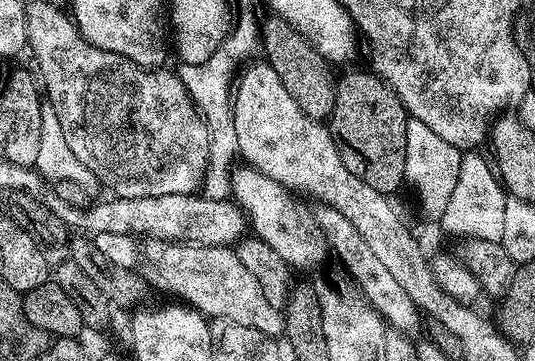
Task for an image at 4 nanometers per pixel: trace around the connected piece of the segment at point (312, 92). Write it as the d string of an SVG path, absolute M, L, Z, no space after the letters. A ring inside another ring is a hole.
M269 16L269 19L262 21L259 26L259 40L263 45L263 58L271 68L275 68L275 73L279 75L279 80L283 80L283 88L291 92L291 97L307 116L318 120L328 119L329 114L335 108L335 92L337 91L337 78L333 74L334 67L287 20L276 16Z

